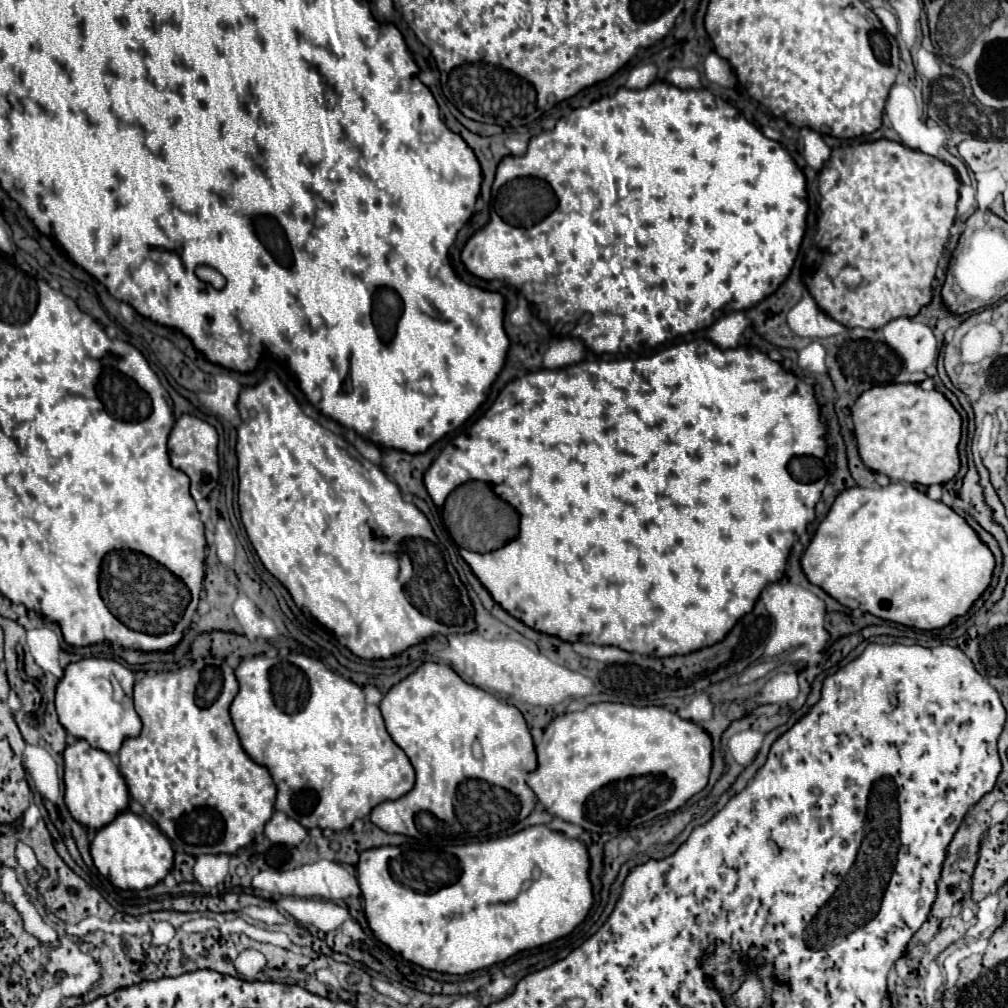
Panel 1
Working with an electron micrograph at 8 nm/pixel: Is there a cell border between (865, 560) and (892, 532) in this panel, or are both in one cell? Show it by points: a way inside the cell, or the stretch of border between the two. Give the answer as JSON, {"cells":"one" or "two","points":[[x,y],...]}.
{"cells":"one","points":[[877,543]]}

